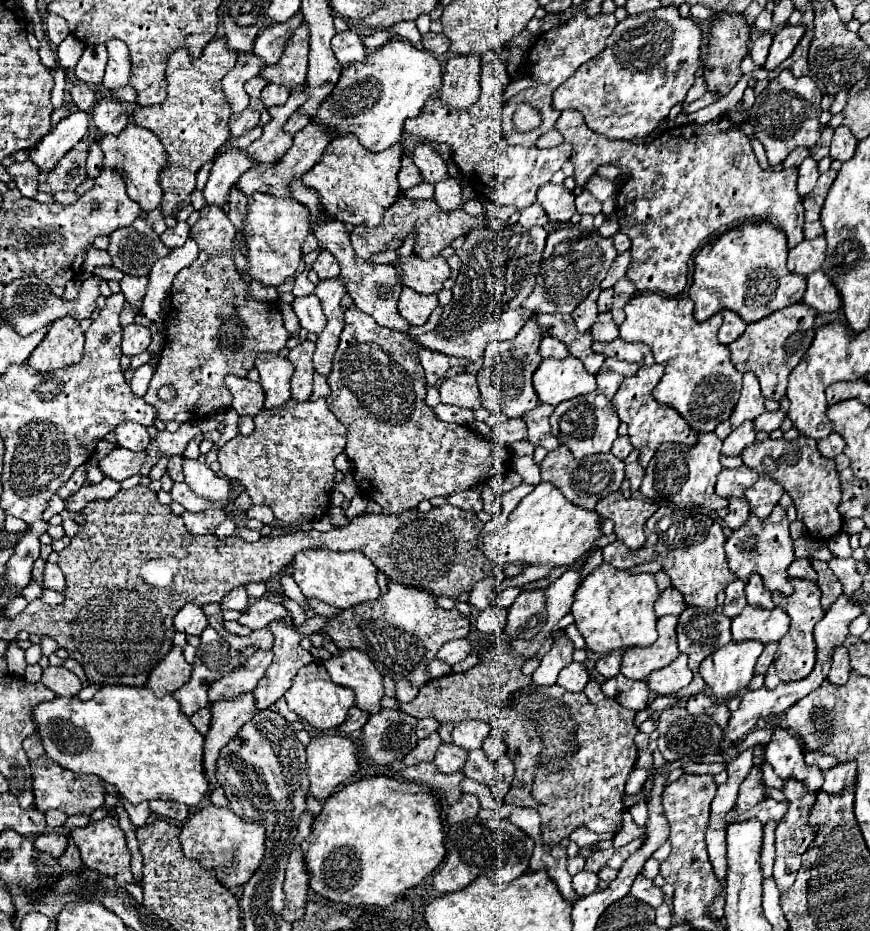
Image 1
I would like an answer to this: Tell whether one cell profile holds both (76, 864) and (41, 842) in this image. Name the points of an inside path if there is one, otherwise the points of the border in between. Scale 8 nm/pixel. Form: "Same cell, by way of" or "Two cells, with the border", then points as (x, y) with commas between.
Two cells, with the border (58, 859), (64, 853), (64, 850), (66, 850), (66, 846), (68, 845), (67, 836)

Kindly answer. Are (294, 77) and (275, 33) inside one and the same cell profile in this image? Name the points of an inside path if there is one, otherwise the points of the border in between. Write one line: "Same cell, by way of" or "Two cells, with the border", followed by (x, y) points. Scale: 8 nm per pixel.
Two cells, with the border (265, 65), (278, 63), (285, 43), (303, 21)

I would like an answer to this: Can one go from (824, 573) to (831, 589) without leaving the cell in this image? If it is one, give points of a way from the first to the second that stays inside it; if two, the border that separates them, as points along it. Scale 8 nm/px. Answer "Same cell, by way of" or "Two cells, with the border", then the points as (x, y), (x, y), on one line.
Same cell, by way of (828, 581)

